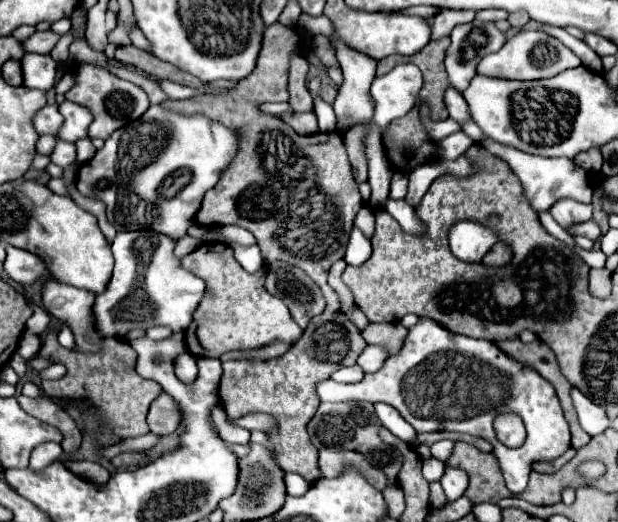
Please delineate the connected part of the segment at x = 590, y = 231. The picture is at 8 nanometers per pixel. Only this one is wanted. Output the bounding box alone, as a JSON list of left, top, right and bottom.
[569,219,601,241]

